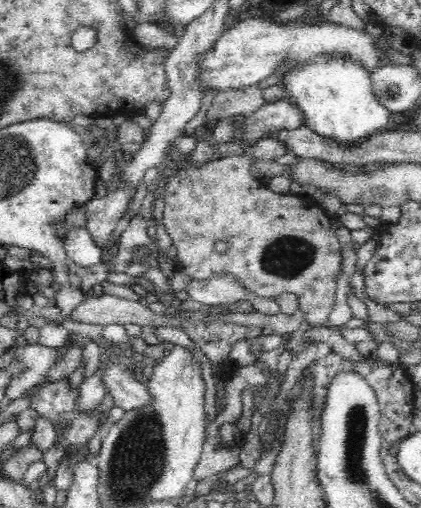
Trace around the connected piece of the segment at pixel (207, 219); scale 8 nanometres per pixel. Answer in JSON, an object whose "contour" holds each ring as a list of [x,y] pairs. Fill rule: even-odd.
{"contour":[[[249,154],[232,155],[231,157],[223,157],[221,159],[207,162],[203,166],[195,165],[187,167],[187,169],[174,171],[168,174],[168,181],[164,190],[164,212],[163,212],[163,225],[166,228],[167,233],[172,238],[172,242],[177,248],[177,257],[174,260],[173,266],[176,273],[181,272],[185,275],[189,275],[193,280],[207,280],[221,273],[231,273],[235,279],[240,281],[240,284],[256,293],[259,297],[271,298],[275,300],[281,293],[295,293],[299,297],[299,309],[305,312],[305,321],[311,327],[323,325],[327,323],[329,314],[333,309],[336,301],[336,279],[340,273],[341,266],[343,264],[343,255],[341,254],[340,239],[337,236],[337,232],[333,227],[333,218],[330,217],[327,212],[320,207],[319,203],[316,203],[311,198],[309,192],[301,193],[301,195],[293,195],[293,193],[276,193],[273,189],[267,187],[267,180],[257,176],[252,172],[253,156]],[[223,240],[229,244],[229,251],[225,253],[215,252],[215,242]]]}

